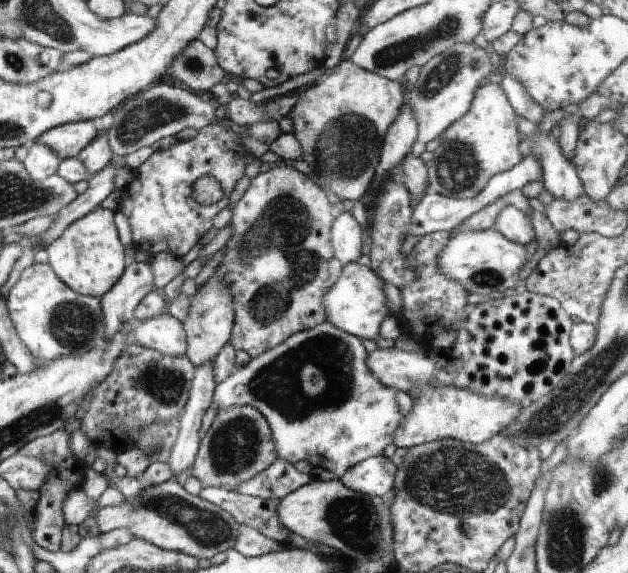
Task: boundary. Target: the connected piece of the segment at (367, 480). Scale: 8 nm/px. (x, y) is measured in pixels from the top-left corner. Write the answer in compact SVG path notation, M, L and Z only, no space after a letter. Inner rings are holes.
M384 455L368 457L349 468L341 478L350 490L382 497L395 488L397 466Z

